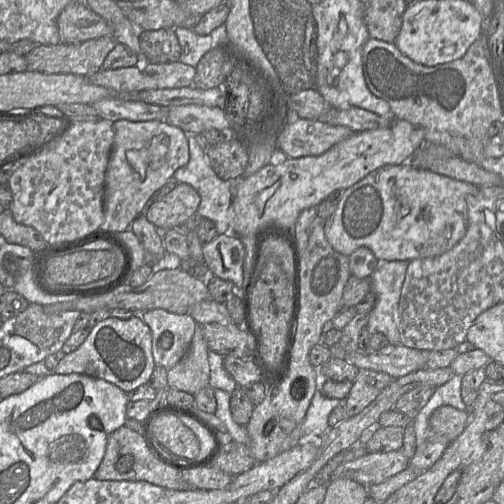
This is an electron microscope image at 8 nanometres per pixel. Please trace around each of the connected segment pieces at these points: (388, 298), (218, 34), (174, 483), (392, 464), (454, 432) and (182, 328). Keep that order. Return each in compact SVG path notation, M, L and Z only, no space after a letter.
M381 260L370 277L377 303L369 314L368 330L384 334L391 345L400 345L398 307L409 261Z
M224 25L207 35L198 35L192 29L172 28L181 46L179 61L189 66L197 66L202 57L210 50L222 46L226 41Z
M125 425L109 435L104 457L93 478L114 481L146 481L178 491L195 489L183 479L182 471L157 460L147 449L141 434L128 429Z
M403 451L367 453L340 464L332 478L349 478L365 486L379 484L409 467L410 459Z
M450 405L437 408L430 416L432 429L450 442L457 439L470 421L469 410L458 410Z
M163 309L142 313L142 320L152 333L155 366L167 370L185 356L199 325L189 314L175 314Z

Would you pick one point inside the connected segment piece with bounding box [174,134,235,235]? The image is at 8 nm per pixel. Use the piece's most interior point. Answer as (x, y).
(216, 194)

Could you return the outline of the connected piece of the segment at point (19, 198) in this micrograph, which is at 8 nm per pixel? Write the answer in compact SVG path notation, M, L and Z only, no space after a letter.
M104 118L76 120L62 138L16 165L8 182L13 196L10 211L16 222L37 230L47 243L75 239L102 225L113 123Z

